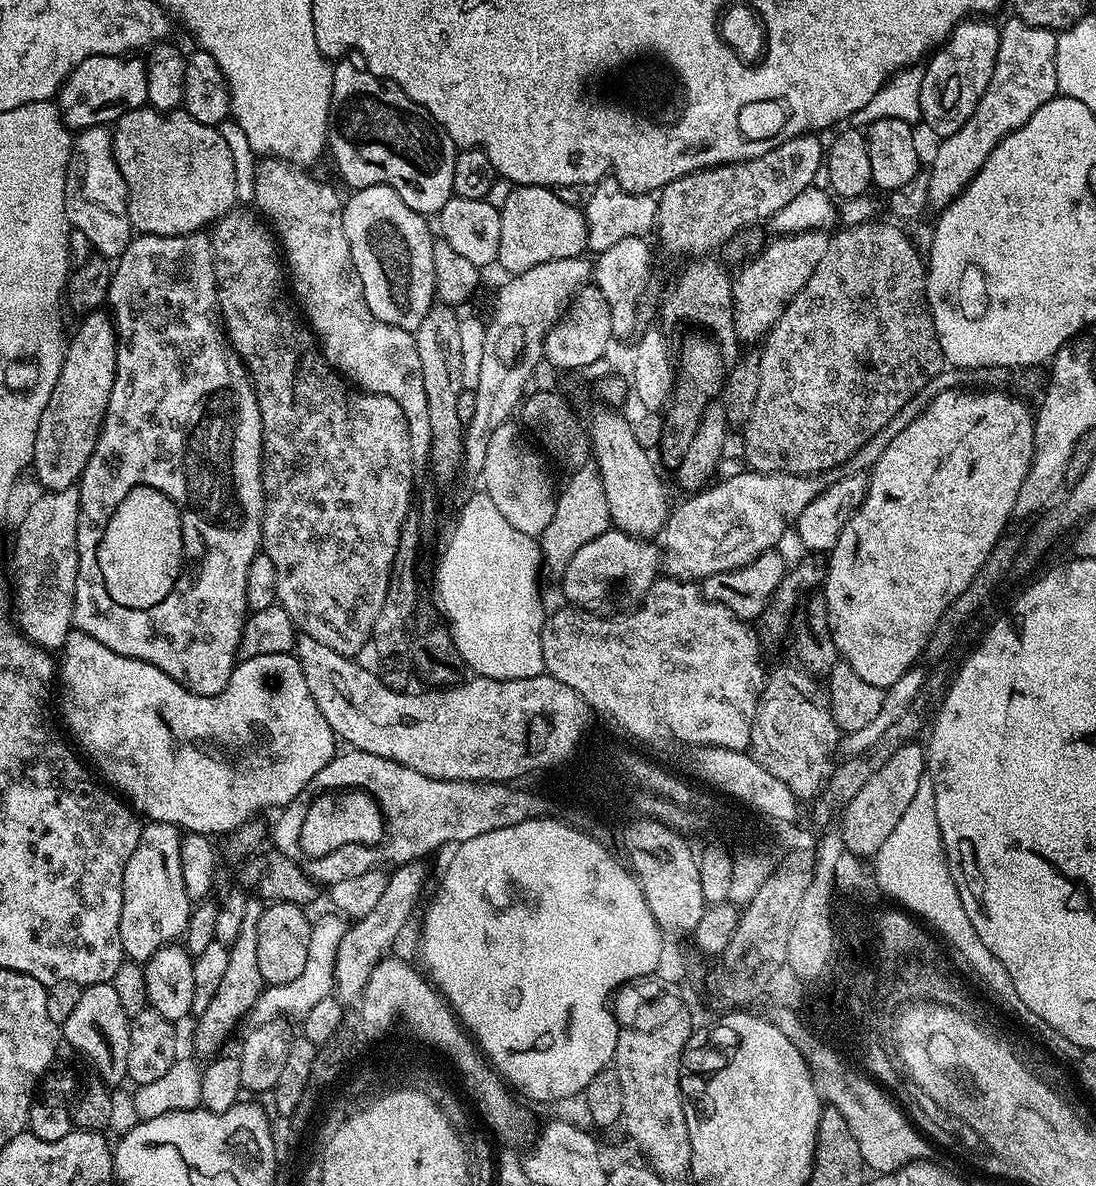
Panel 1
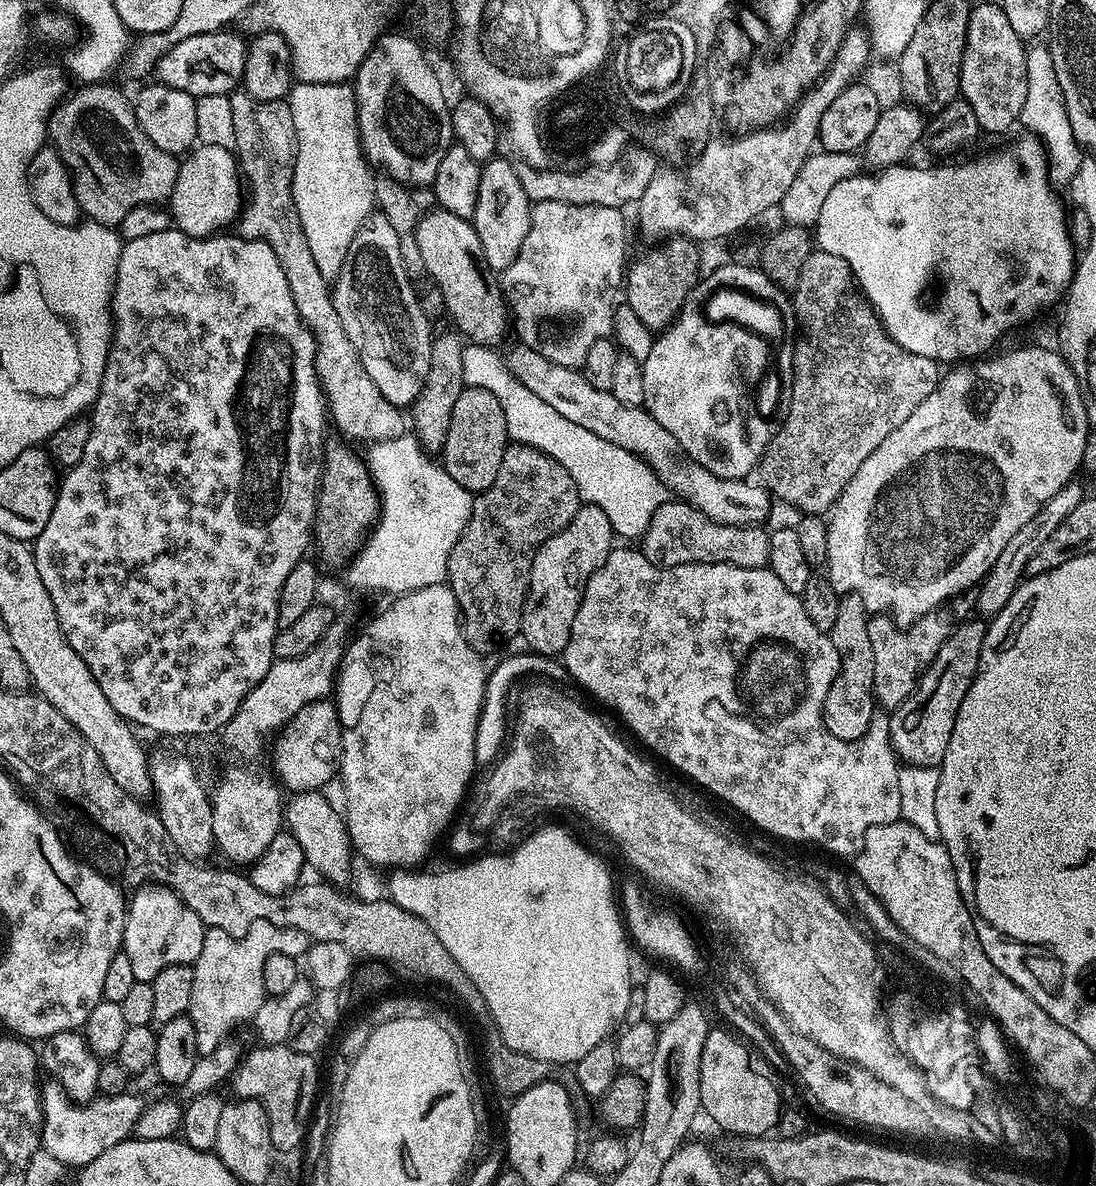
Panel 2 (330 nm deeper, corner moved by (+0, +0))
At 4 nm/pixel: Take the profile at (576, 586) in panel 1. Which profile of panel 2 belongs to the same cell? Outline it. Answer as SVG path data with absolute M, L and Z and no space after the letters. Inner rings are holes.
M679 498L669 501L669 504L668 501L662 502L651 513L639 541L641 544L638 544L639 551L643 552L650 562L663 568L683 564L733 564L743 568L763 568L767 565L770 542L769 533L763 532L763 527L714 522Z

